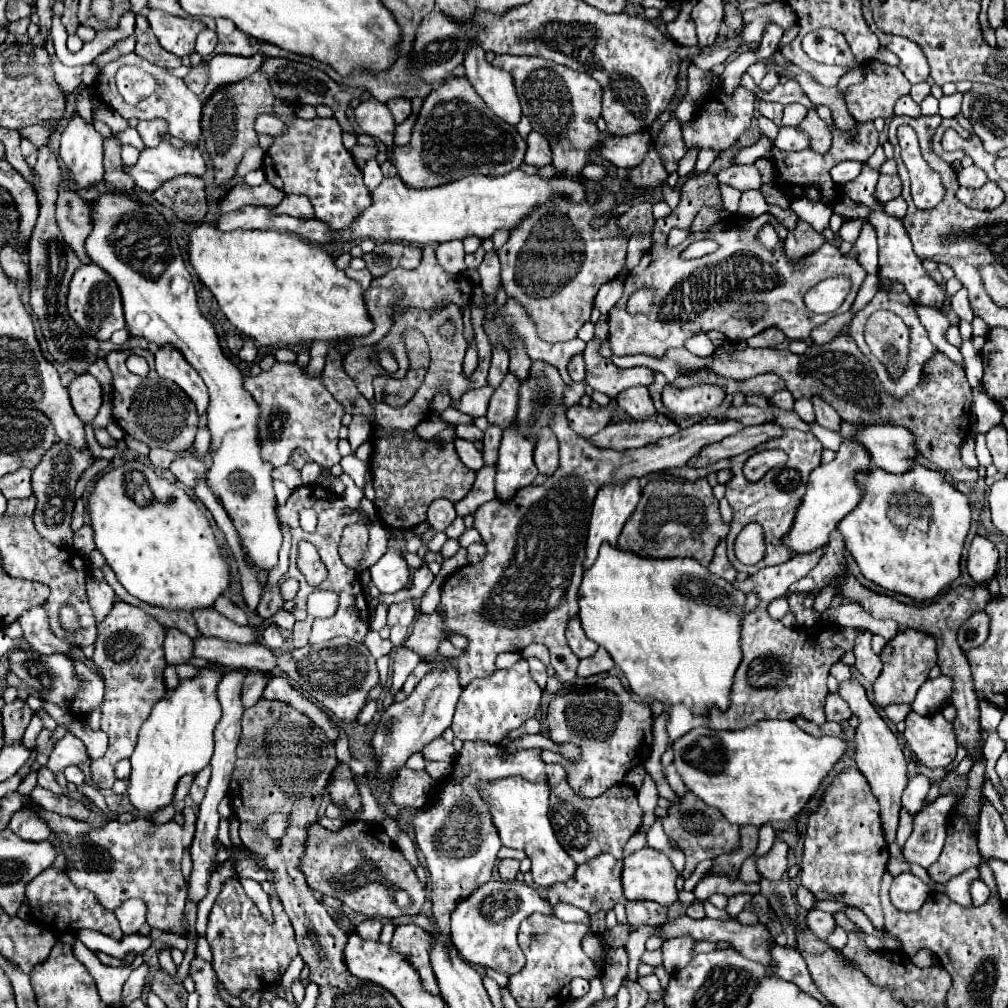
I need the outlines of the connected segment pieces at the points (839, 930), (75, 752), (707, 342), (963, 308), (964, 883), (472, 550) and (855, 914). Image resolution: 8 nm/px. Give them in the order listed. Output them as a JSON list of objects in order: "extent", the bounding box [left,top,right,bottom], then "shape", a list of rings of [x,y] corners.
[{"extent":[827,927,847,949],"shape":[[[835,927],[835,929],[831,931],[831,935],[827,937],[827,941],[831,943],[831,947],[843,949],[845,943],[847,943],[847,933],[845,933],[845,929],[843,929],[843,927]]]},{"extent":[47,733,89,775],"shape":[[[67,733],[63,739],[57,741],[53,753],[49,755],[47,769],[51,769],[55,775],[61,773],[67,765],[79,765],[89,759],[85,745],[71,733]]]},{"extent":[685,333,715,357],"shape":[[[699,333],[697,337],[691,337],[691,339],[685,343],[685,349],[689,349],[691,353],[703,357],[703,355],[711,355],[715,346],[705,333]]]},{"extent":[951,289,973,323],"shape":[[[959,289],[959,291],[951,297],[951,307],[953,307],[953,311],[957,313],[959,319],[963,319],[963,321],[967,321],[967,323],[973,319],[973,309],[971,309],[971,305],[969,305],[969,301],[967,301],[965,289]]]},{"extent":[945,867,979,907],"shape":[[[977,867],[975,869],[967,869],[965,873],[961,873],[957,879],[947,881],[945,883],[945,893],[951,901],[959,903],[961,907],[971,907],[971,895],[969,895],[969,883],[979,877]]]},{"extent":[467,541,487,563],"shape":[[[485,541],[473,543],[473,545],[467,549],[467,559],[469,559],[469,563],[477,563],[477,561],[481,561],[481,559],[485,557],[485,553],[487,553]]]},{"extent":[843,907,885,937],"shape":[[[845,907],[843,913],[845,913],[857,927],[861,927],[867,935],[877,935],[877,937],[883,937],[883,935],[885,935],[885,931],[875,931],[873,925],[871,925],[871,921],[867,921],[865,913],[861,913],[859,909],[855,909],[855,907]]]}]

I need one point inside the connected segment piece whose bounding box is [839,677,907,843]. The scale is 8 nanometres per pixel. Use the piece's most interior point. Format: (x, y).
(878, 756)

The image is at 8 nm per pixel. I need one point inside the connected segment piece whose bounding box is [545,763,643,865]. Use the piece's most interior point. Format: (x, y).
(585, 827)

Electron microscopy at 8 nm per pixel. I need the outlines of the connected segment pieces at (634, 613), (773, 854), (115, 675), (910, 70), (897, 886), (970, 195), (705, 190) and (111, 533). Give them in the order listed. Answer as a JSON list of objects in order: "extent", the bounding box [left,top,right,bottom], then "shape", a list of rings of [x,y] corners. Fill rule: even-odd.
[{"extent":[579,543,743,741],"shape":[[[603,543],[593,567],[585,569],[579,587],[579,619],[583,631],[599,647],[605,647],[629,683],[665,683],[663,703],[669,713],[669,741],[679,739],[687,731],[707,723],[707,709],[727,709],[729,691],[735,669],[741,661],[739,627],[743,617],[743,593],[731,587],[721,577],[715,577],[707,567],[693,559],[649,559],[633,551],[623,551],[617,545]]]},{"extent":[757,837,787,881],"shape":[[[775,837],[771,851],[765,857],[757,857],[757,871],[769,881],[779,881],[787,871],[787,843],[781,837]]]},{"extent":[91,601,167,789],"shape":[[[115,601],[111,613],[97,625],[97,641],[93,661],[101,667],[105,675],[105,697],[103,697],[103,717],[101,729],[109,735],[107,753],[91,763],[91,779],[101,789],[111,789],[115,783],[117,761],[131,757],[137,735],[145,719],[149,717],[153,705],[165,695],[167,687],[163,681],[165,657],[163,657],[165,629],[153,615],[145,609],[129,605],[125,601]],[[129,631],[129,633],[125,633]]]},{"extent":[887,35,929,83],"shape":[[[893,35],[891,37],[891,43],[887,43],[887,47],[891,53],[899,55],[901,59],[901,69],[903,69],[903,75],[911,81],[911,83],[921,83],[927,79],[929,75],[929,67],[927,67],[927,61],[925,61],[925,55],[923,51],[909,39],[905,37],[897,37]]]},{"extent":[891,873,929,911],"shape":[[[901,873],[891,883],[891,903],[899,911],[917,911],[929,897],[929,887],[913,873]]]},{"extent":[957,181,1003,209],"shape":[[[987,181],[981,189],[967,189],[959,187],[957,197],[961,203],[965,203],[971,209],[995,209],[1003,201],[1003,191],[997,187],[997,183]]]},{"extent":[653,173,721,241],"shape":[[[699,173],[699,175],[689,177],[681,185],[681,201],[679,201],[677,209],[673,209],[673,213],[667,215],[665,219],[655,221],[653,239],[665,241],[673,227],[689,229],[701,207],[719,205],[721,197],[719,197],[717,183],[719,183],[717,177],[711,175],[711,173]]]},{"extent":[87,463,229,609],"shape":[[[127,463],[117,469],[111,469],[103,473],[89,499],[87,499],[87,511],[89,511],[89,523],[93,529],[95,547],[105,557],[107,565],[115,571],[121,585],[141,601],[147,601],[151,605],[167,607],[167,609],[199,609],[209,607],[215,603],[215,599],[227,589],[229,585],[229,565],[219,553],[217,541],[213,537],[211,525],[207,517],[199,511],[197,503],[175,483],[169,483],[167,479],[159,477],[153,469],[139,463],[139,471],[147,477],[149,489],[153,493],[153,499],[147,505],[137,505],[125,491],[125,473],[137,469],[135,465]]]}]

